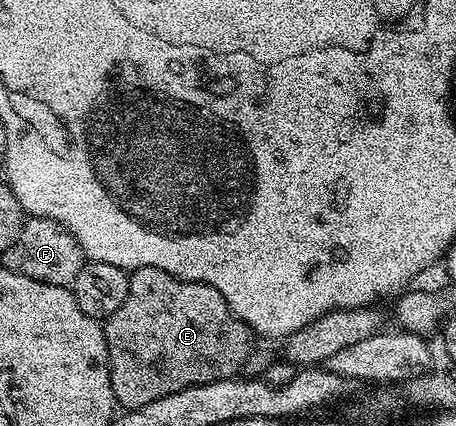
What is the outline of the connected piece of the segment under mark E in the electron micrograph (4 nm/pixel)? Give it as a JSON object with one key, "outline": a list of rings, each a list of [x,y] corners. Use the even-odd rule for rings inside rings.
{"outline":[[[139,268],[129,274],[127,300],[123,300],[123,304],[119,304],[119,308],[115,308],[115,312],[111,312],[111,316],[104,319],[103,329],[107,352],[109,353],[109,371],[111,372],[113,401],[118,407],[125,410],[138,410],[139,408],[143,408],[143,404],[151,404],[151,400],[163,400],[163,396],[171,396],[171,392],[179,392],[183,388],[191,388],[195,384],[207,384],[220,378],[234,377],[240,371],[237,369],[240,366],[242,369],[248,363],[249,355],[255,349],[255,343],[253,343],[255,335],[249,329],[249,325],[233,315],[231,308],[227,304],[227,300],[223,300],[223,296],[219,296],[219,292],[215,292],[215,288],[211,288],[211,284],[184,282],[167,272],[163,272],[159,268]]]}

